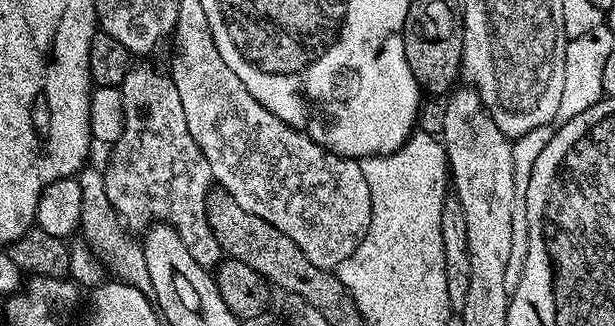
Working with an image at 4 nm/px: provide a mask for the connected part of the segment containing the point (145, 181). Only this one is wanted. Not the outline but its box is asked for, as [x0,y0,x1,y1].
[104,65,224,269]

